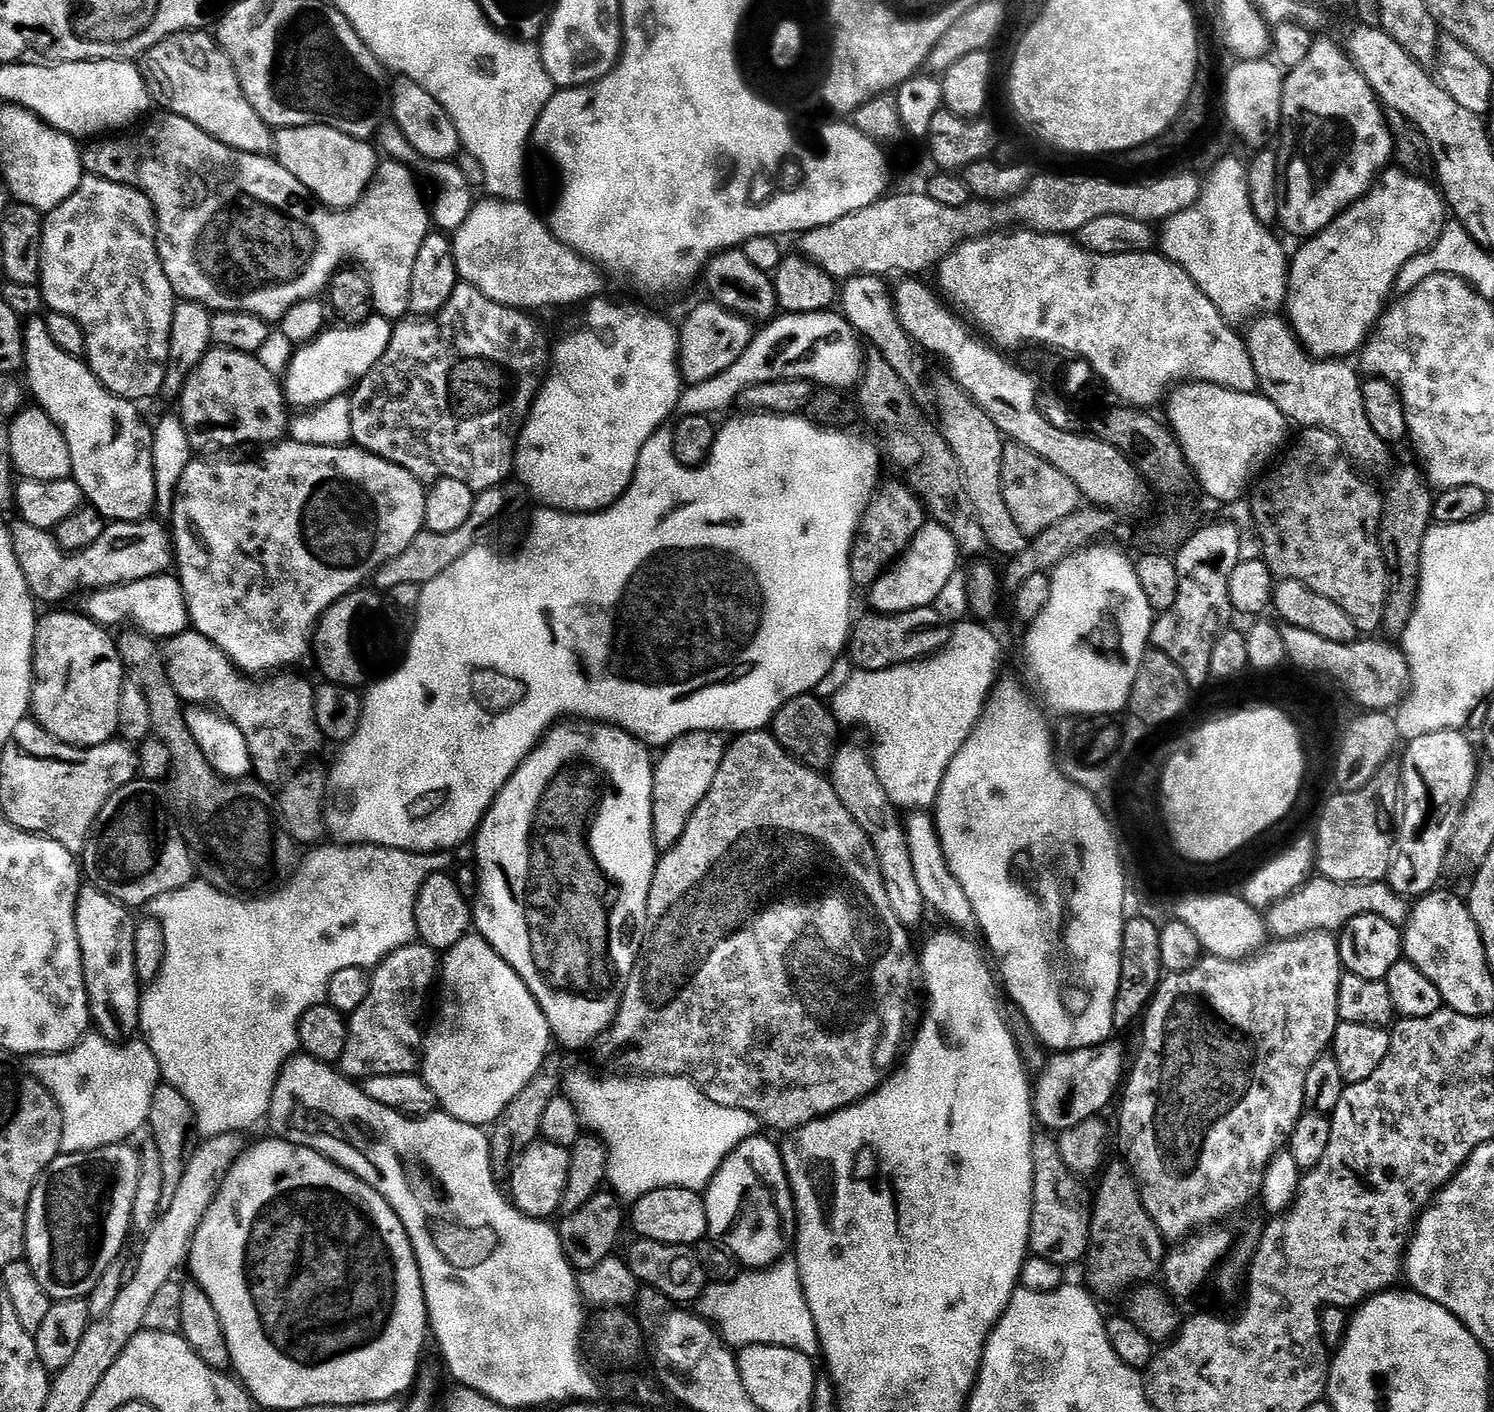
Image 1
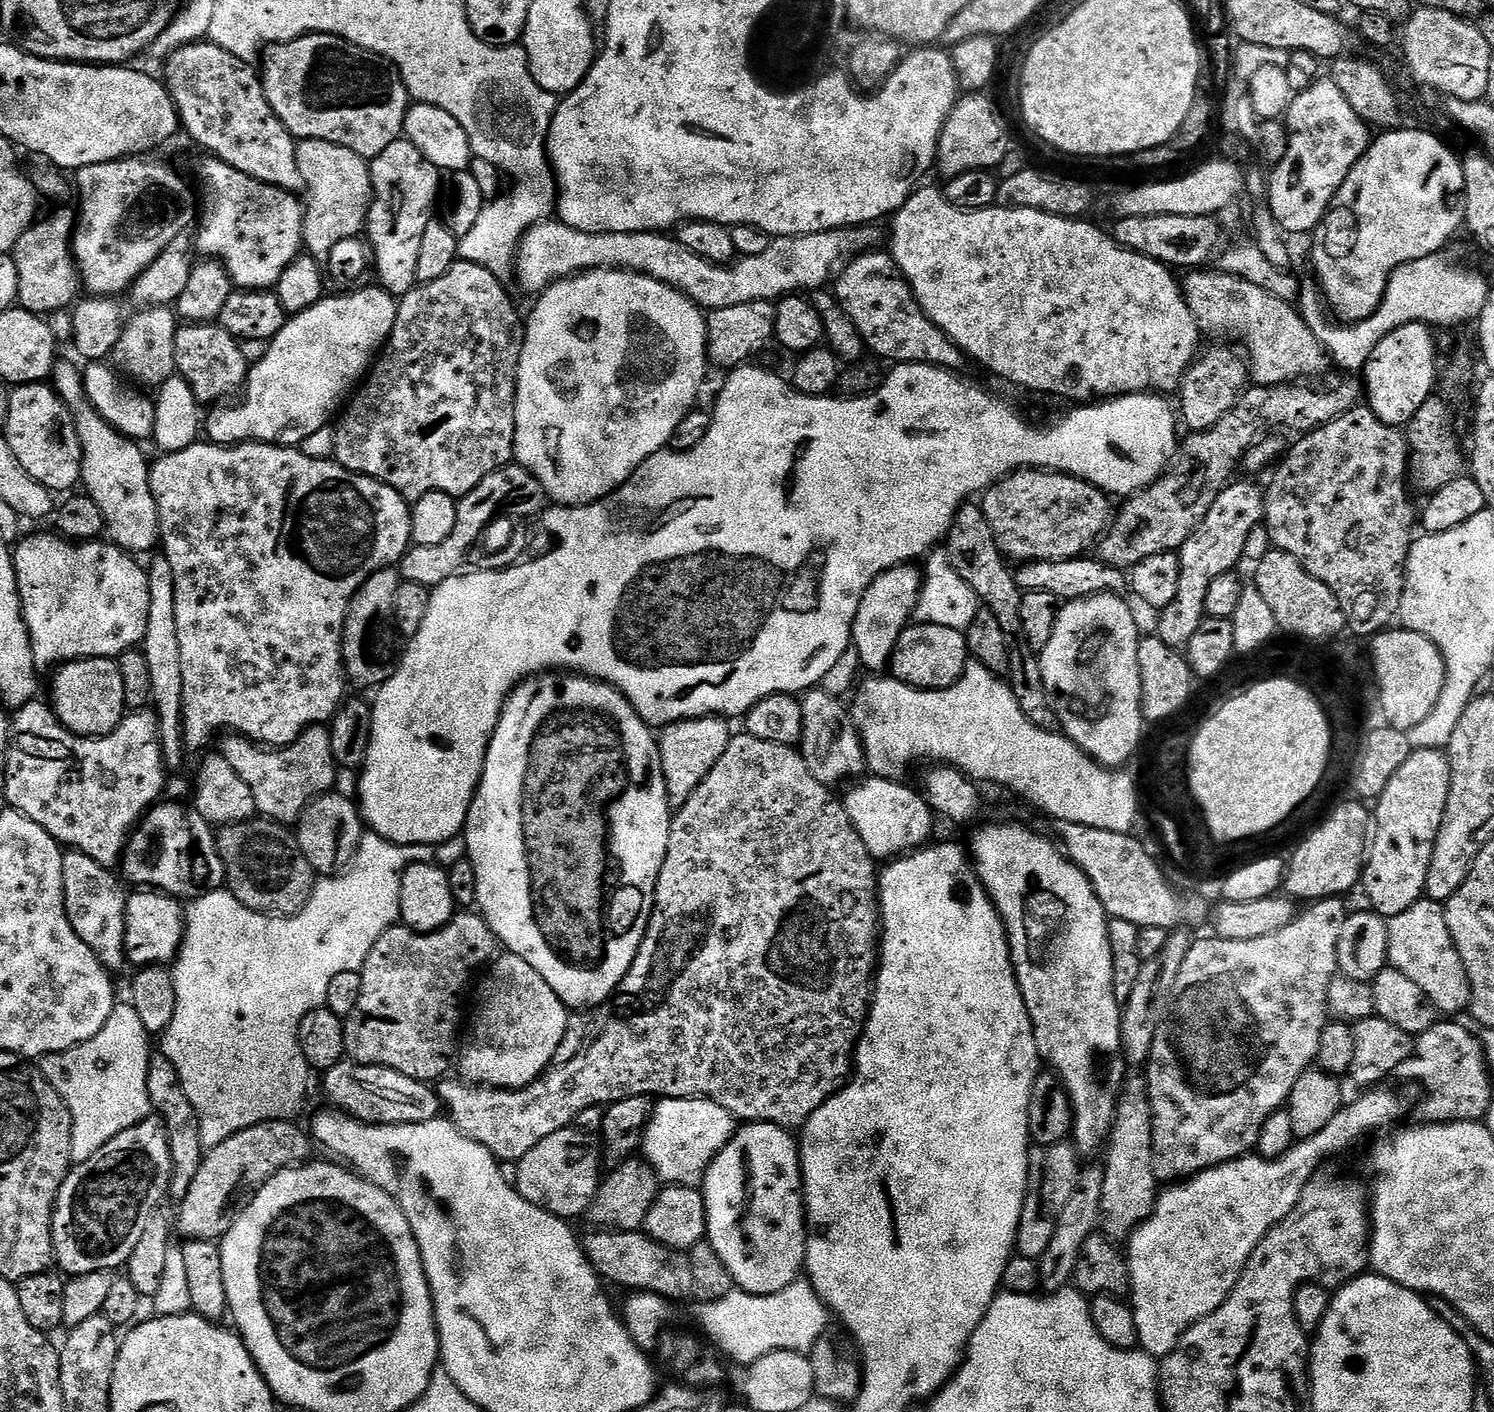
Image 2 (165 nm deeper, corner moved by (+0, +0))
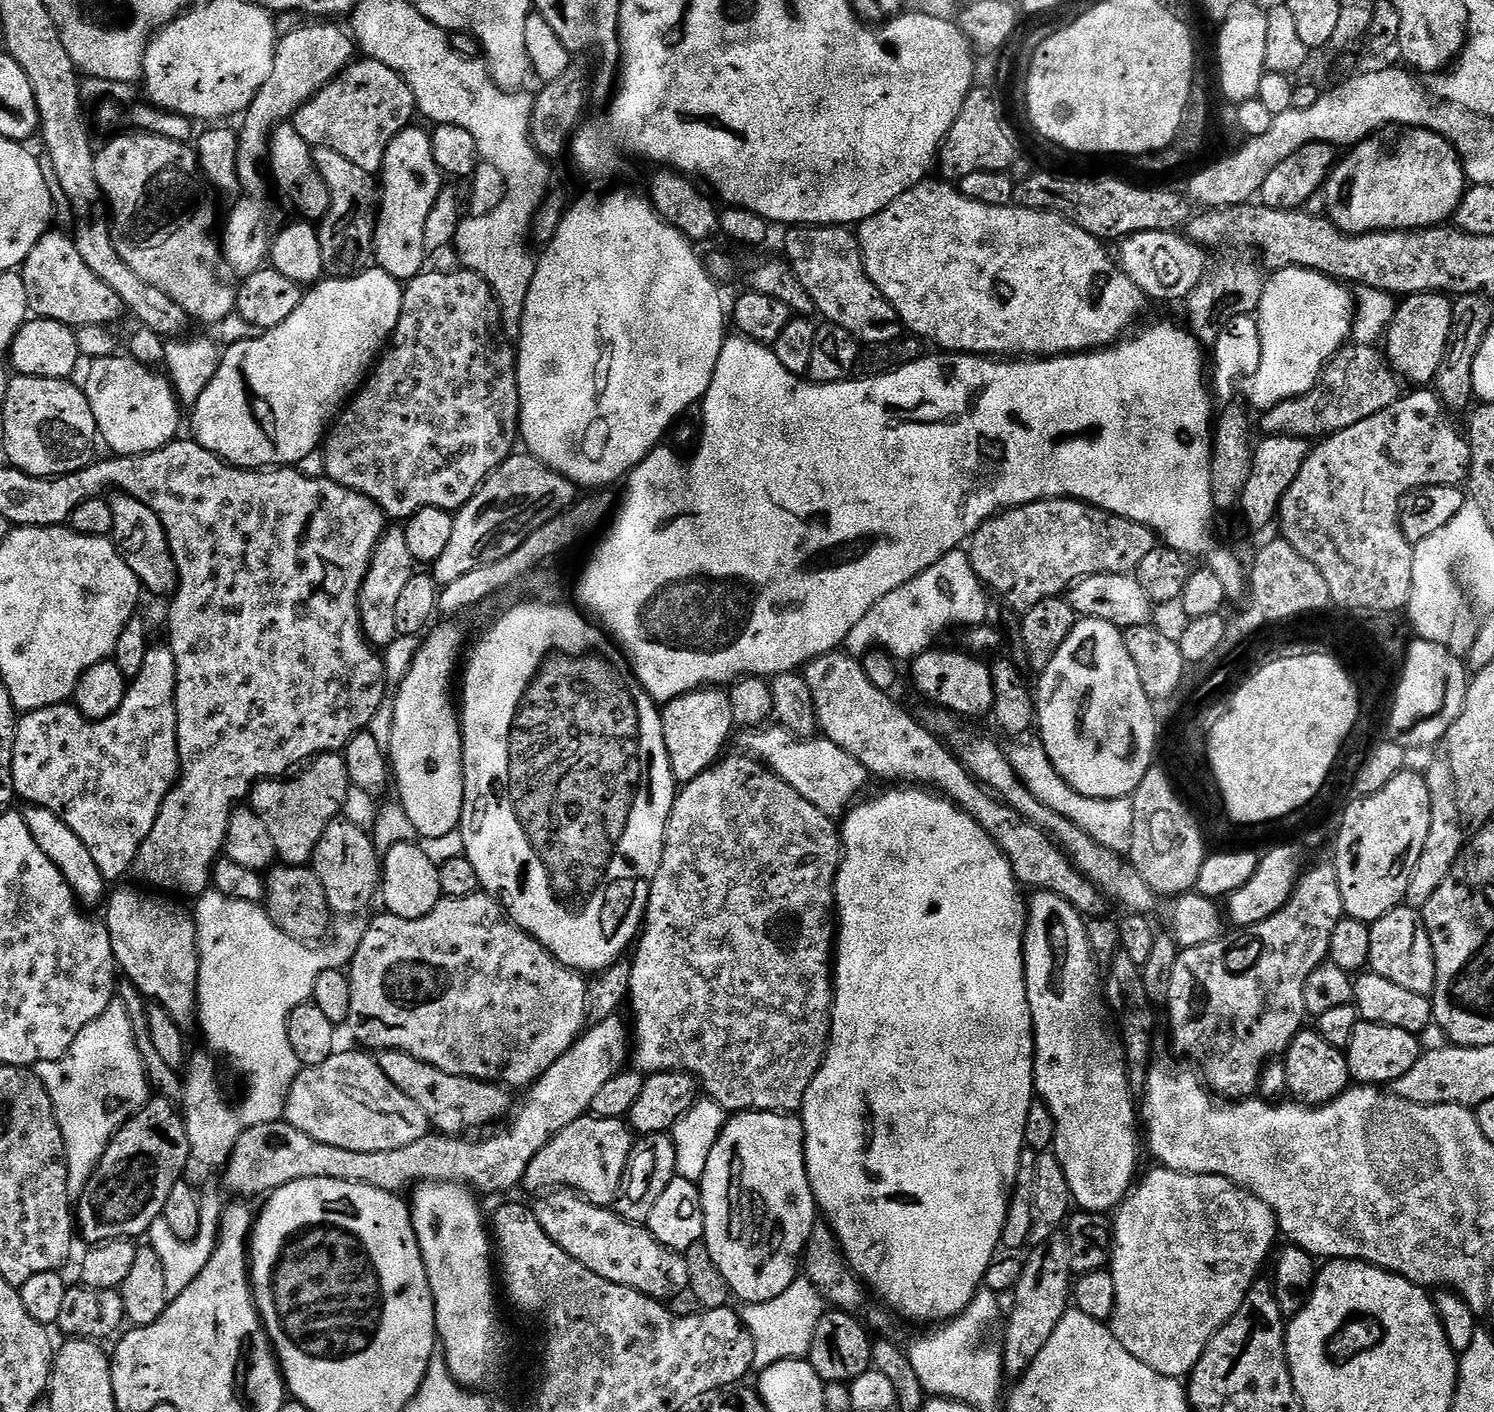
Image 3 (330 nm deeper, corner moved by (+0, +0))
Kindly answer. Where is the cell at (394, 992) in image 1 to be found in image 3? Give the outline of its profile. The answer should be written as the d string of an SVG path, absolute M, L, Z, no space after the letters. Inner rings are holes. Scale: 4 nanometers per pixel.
M483 891L475 892L473 896L466 898L454 898L449 900L442 898L422 918L398 918L391 914L376 916L372 921L367 921L364 936L360 939L360 945L356 947L356 953L352 956L348 981L350 982L350 1014L347 1027L352 1028L352 1036L357 1040L357 1045L368 1050L398 1050L442 1070L446 1074L455 1076L469 1076L475 1080L487 1080L499 1082L509 1089L527 1089L536 1083L570 1046L574 1046L585 1031L588 1019L588 985L589 981L575 968L567 968L562 962L558 962L540 945L533 936L528 936L509 918L504 911L504 905L495 896L485 894Z

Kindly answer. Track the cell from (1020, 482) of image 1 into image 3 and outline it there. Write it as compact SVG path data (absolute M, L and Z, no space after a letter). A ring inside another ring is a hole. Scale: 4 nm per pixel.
M1039 500L1038 502L1030 502L1026 506L1007 508L1004 512L997 512L996 515L985 520L984 525L977 532L972 533L966 551L970 562L974 566L974 574L978 574L978 578L984 584L985 589L991 590L993 593L996 591L1017 614L1023 614L1030 611L1034 606L1038 606L1038 602L1046 602L1047 600L1063 597L1072 585L1077 584L1079 580L1084 580L1088 576L1135 573L1137 566L1142 562L1142 558L1146 558L1146 554L1150 554L1150 550L1154 550L1157 546L1158 537L1156 533L1145 524L1128 520L1125 516L1116 516L1113 512L1105 512L1104 509L1096 507L1095 504L1090 504L1083 500Z

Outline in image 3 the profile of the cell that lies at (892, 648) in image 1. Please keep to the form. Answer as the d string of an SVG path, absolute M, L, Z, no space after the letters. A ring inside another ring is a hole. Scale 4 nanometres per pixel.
M933 646L924 652L921 656L911 661L912 684L932 703L937 709L943 710L949 714L955 714L957 717L964 716L988 716L994 706L994 682L992 681L992 670L987 663L983 664L983 659L975 655L964 652L951 652L948 648Z

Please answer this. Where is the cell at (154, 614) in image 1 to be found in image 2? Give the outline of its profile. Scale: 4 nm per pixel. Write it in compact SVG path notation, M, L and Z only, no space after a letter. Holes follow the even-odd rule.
M25 535L12 554L20 605L37 669L52 670L70 660L119 658L124 652L139 649L150 615L150 582L145 565L111 542L69 542L51 535Z

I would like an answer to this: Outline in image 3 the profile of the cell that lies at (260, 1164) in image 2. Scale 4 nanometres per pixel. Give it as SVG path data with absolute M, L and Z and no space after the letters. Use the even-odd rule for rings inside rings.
M617 1014L606 1018L601 1024L592 1024L581 1035L574 1046L570 1046L570 1050L566 1050L566 1054L562 1054L562 1058L558 1058L558 1062L554 1062L554 1066L550 1066L550 1070L546 1070L546 1074L542 1074L539 1080L535 1084L531 1085L527 1089L526 1095L528 1095L528 1101L521 1106L520 1109L515 1109L514 1115L507 1121L508 1132L500 1132L497 1136L488 1136L485 1140L464 1140L468 1138L461 1138L460 1136L445 1136L443 1134L429 1134L418 1138L418 1142L414 1142L410 1146L405 1148L399 1148L398 1150L378 1150L377 1152L359 1152L358 1150L342 1150L342 1146L326 1146L326 1142L318 1142L314 1138L310 1138L310 1134L302 1134L302 1130L298 1130L292 1124L287 1122L279 1122L275 1124L256 1125L253 1128L245 1130L244 1133L238 1138L237 1144L232 1148L232 1153L229 1156L228 1163L222 1168L222 1181L223 1187L233 1192L233 1197L236 1198L248 1198L244 1196L261 1196L261 1198L267 1197L269 1194L277 1192L282 1186L286 1186L290 1182L295 1180L301 1180L302 1178L334 1178L335 1180L341 1180L342 1182L358 1182L359 1184L365 1184L366 1186L374 1186L378 1190L386 1190L387 1192L394 1192L397 1194L403 1193L405 1190L411 1189L417 1182L423 1181L425 1178L428 1180L439 1180L441 1182L467 1182L477 1193L483 1194L483 1192L504 1192L507 1188L512 1188L515 1184L519 1185L524 1179L526 1170L530 1166L530 1162L534 1158L534 1154L538 1154L538 1150L542 1150L542 1146L546 1146L551 1140L558 1135L564 1129L564 1127L570 1122L580 1120L584 1116L589 1115L594 1097L598 1095L598 1090L602 1090L602 1086L606 1086L606 1082L610 1082L610 1078L614 1078L619 1072L629 1063L630 1060L630 1028L624 1025L623 1015Z

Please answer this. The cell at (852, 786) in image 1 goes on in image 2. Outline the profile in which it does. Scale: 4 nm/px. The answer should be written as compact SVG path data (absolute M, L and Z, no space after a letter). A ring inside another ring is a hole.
M820 686L803 693L800 700L802 738L798 751L806 766L810 766L810 774L814 774L818 782L829 786L837 786L847 776L863 777L866 772L864 739L856 729L856 721L852 719L851 711L842 701L840 696L826 694Z

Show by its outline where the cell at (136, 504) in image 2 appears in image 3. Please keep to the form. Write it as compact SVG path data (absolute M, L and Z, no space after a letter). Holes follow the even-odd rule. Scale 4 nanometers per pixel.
M116 494L111 497L110 503L114 510L114 530L110 539L120 552L120 557L126 566L130 566L130 570L134 570L147 591L149 588L156 596L171 597L178 586L180 575L172 552L168 549L166 530L162 522L158 522L158 514L154 514L148 504L138 502L138 498L133 496Z

